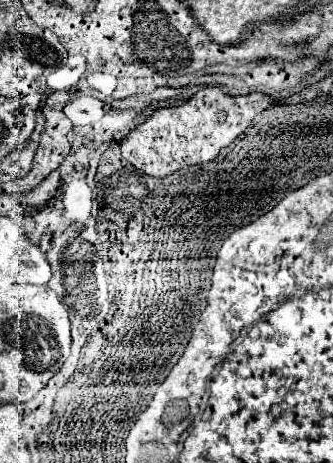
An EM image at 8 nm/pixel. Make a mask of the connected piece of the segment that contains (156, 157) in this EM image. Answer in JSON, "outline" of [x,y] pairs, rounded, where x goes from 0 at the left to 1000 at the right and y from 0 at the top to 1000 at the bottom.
{"outline":[[[604,188],[550,227],[483,231],[363,300],[363,335],[423,374],[502,382],[544,365],[634,352],[664,322],[694,313],[790,231],[826,222],[814,210],[760,197],[742,205],[676,205],[658,188]]]}

